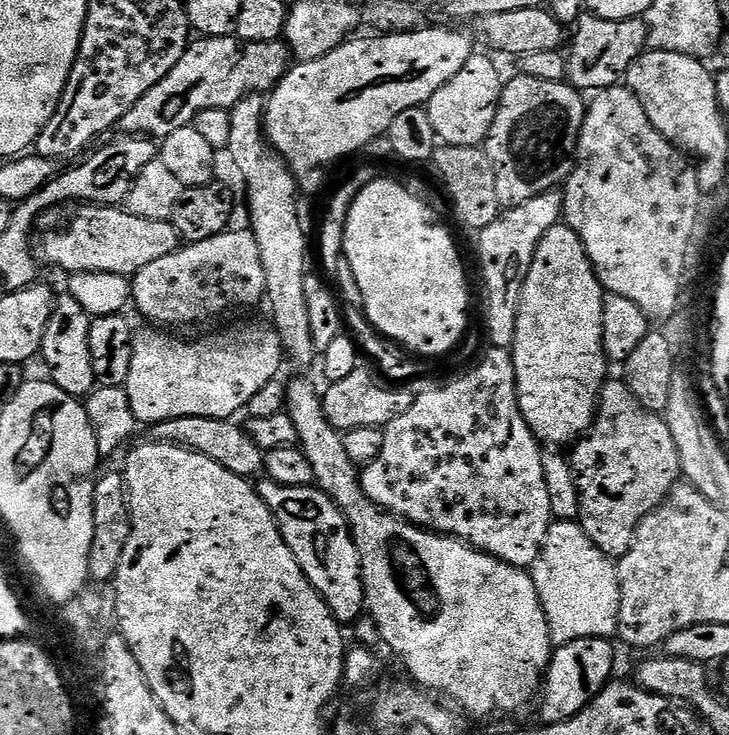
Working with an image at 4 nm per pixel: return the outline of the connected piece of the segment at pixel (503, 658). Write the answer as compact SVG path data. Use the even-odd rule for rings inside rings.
M292 380L286 384L286 411L288 417L294 422L298 447L304 453L306 462L310 464L310 470L314 472L315 487L325 492L338 505L341 512L344 513L345 520L348 521L352 541L355 542L360 555L360 578L364 581L364 602L367 615L372 615L372 620L376 623L376 628L380 631L385 646L404 663L405 670L417 680L415 683L429 693L441 692L442 695L449 696L457 704L455 707L461 713L463 713L462 711L469 712L472 716L492 716L495 712L501 712L502 715L508 716L511 712L522 711L531 700L533 703L542 687L544 673L548 670L548 661L552 658L554 645L548 634L546 616L540 606L538 592L531 575L525 569L510 566L506 562L494 558L488 552L469 548L467 544L457 540L454 536L441 536L439 532L430 532L427 528L418 527L417 524L409 524L408 521L401 520L399 516L393 516L392 513L385 512L374 502L370 502L370 498L366 498L360 485L357 465L352 463L350 454L346 454L343 435L337 432L336 427L324 417L324 402L321 393L312 389L310 381Z

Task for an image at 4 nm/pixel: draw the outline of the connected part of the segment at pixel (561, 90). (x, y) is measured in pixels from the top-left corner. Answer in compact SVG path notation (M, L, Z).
M519 74L503 85L500 105L482 150L494 166L501 209L516 208L538 194L553 191L571 176L576 144L584 125L586 100L567 82L542 82Z

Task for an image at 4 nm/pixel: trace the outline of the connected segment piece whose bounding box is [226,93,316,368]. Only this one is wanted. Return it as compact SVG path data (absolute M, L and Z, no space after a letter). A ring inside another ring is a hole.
M252 93L239 100L229 111L231 118L230 142L226 152L244 178L250 231L258 244L259 258L266 277L265 301L270 306L273 329L283 345L285 353L302 368L308 367L316 353L310 338L310 318L306 309L305 278L306 240L298 212L298 185L288 165L269 146L263 129L265 99Z

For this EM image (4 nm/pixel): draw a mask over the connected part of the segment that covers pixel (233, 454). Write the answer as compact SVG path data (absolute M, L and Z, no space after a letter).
M187 416L186 418L170 418L166 422L151 425L151 439L157 444L173 444L179 448L188 448L191 452L202 454L218 466L230 470L234 474L245 478L259 477L264 470L264 453L260 451L243 427L240 428L232 420L215 420L201 416Z

